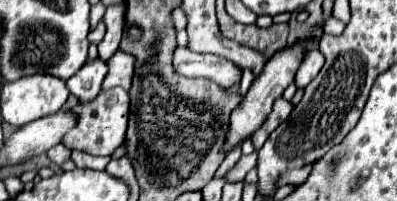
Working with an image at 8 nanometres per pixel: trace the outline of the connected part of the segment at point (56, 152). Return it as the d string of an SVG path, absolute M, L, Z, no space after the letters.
M64 145L52 147L50 151L46 151L46 155L48 155L48 159L50 159L52 163L56 163L56 165L62 165L64 161L70 159L70 151L68 151Z

